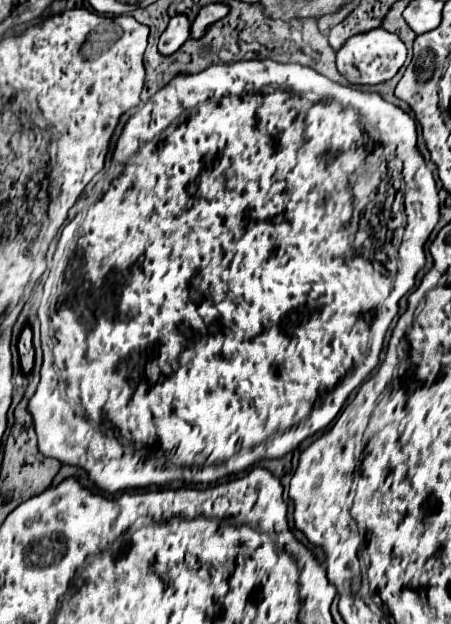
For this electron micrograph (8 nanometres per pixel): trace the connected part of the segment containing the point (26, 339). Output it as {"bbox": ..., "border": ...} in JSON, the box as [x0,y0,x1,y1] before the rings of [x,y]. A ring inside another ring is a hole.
{"bbox":[17,324,35,375],"border":[[[27,324],[21,334],[17,344],[20,365],[25,375],[29,374],[34,365],[35,351],[32,344],[33,333],[29,324]]]}

